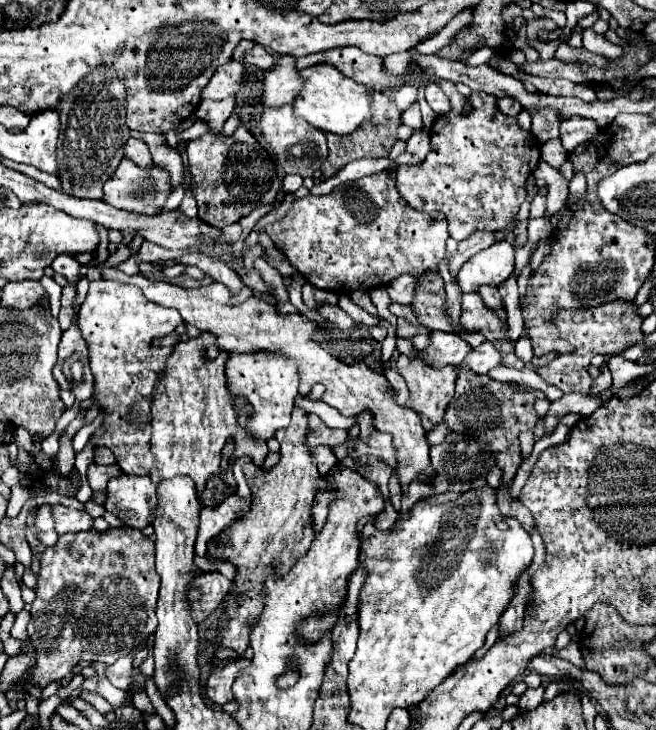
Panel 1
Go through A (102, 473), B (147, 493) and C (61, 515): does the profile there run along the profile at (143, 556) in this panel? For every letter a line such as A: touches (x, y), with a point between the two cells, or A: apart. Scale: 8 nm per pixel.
A: apart
B: touches (133, 528)
C: touches (76, 532)

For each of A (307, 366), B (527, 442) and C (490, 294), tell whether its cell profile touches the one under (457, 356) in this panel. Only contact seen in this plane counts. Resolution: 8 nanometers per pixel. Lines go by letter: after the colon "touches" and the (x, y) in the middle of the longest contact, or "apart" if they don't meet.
A: apart
B: apart
C: apart

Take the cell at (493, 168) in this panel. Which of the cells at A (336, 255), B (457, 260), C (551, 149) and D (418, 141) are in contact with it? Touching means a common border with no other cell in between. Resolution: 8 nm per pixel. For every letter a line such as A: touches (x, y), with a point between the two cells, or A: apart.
A: touches (421, 210)
B: touches (477, 230)
C: touches (539, 151)
D: touches (426, 155)

